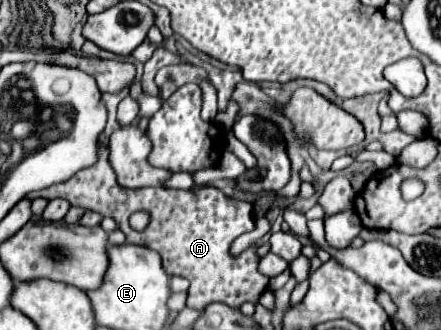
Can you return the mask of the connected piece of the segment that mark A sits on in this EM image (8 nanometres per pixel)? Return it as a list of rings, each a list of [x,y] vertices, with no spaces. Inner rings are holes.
[[[100,145],[100,159],[96,165],[78,171],[66,183],[52,185],[42,191],[32,191],[28,197],[44,199],[66,199],[70,205],[78,205],[90,211],[98,211],[104,217],[112,217],[120,231],[126,235],[128,243],[144,245],[160,253],[162,267],[168,275],[178,275],[190,281],[186,307],[204,309],[206,305],[218,301],[228,307],[238,309],[242,303],[258,303],[260,295],[268,285],[268,277],[258,273],[256,249],[248,247],[242,255],[232,257],[228,253],[232,241],[254,229],[252,205],[226,197],[220,189],[204,185],[198,189],[164,189],[164,187],[144,187],[144,189],[120,189],[116,183],[114,169],[108,161],[108,147]],[[134,211],[148,211],[150,225],[138,233],[128,225],[128,217]]]

